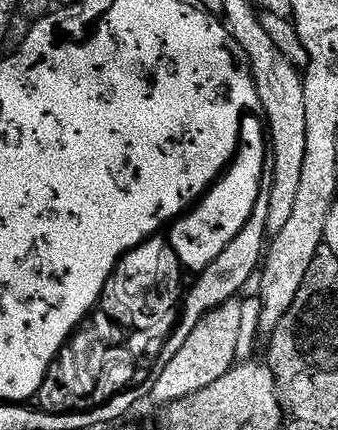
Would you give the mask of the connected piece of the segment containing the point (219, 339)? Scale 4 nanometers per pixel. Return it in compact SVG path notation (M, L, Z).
M235 298L224 301L216 306L211 312L206 312L200 322L196 322L196 330L185 340L184 346L176 353L176 358L165 366L161 371L152 392L149 396L151 401L158 403L158 406L171 404L174 400L188 398L188 394L196 394L196 390L204 390L204 386L212 386L216 378L224 378L228 370L236 363L236 342L240 339L240 306L242 300Z

